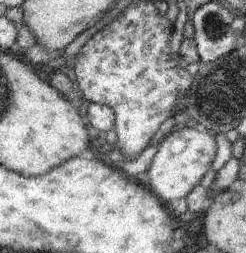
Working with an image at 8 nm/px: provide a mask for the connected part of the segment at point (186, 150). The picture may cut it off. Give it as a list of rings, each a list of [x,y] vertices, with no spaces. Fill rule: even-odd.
[[[179,125],[158,140],[157,152],[150,168],[144,173],[143,181],[165,205],[172,206],[200,185],[204,174],[211,169],[217,155],[216,137],[199,128]]]

